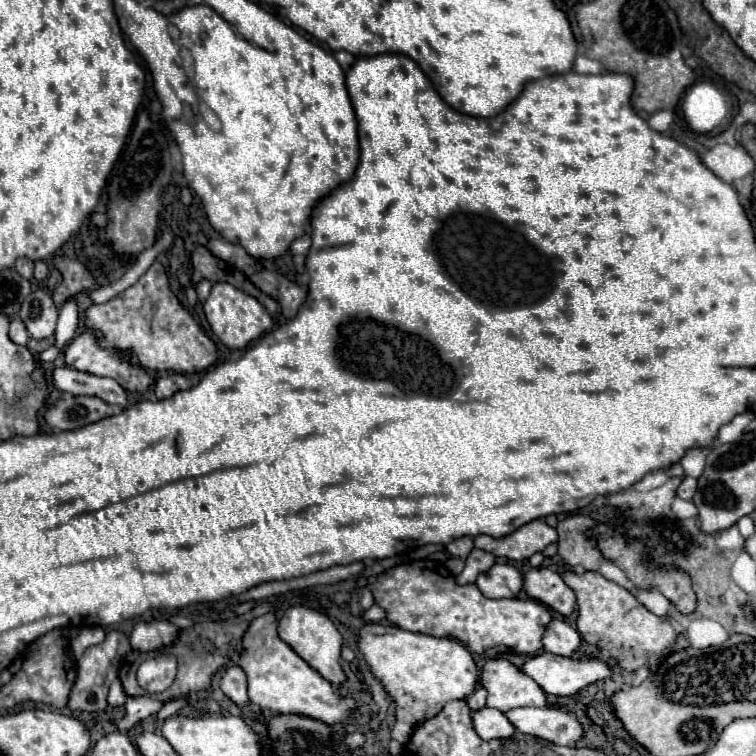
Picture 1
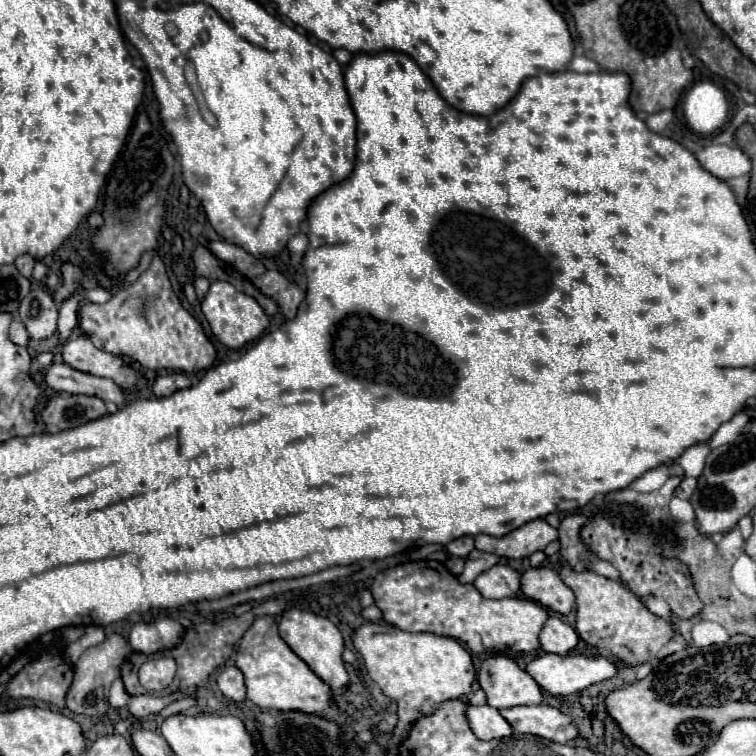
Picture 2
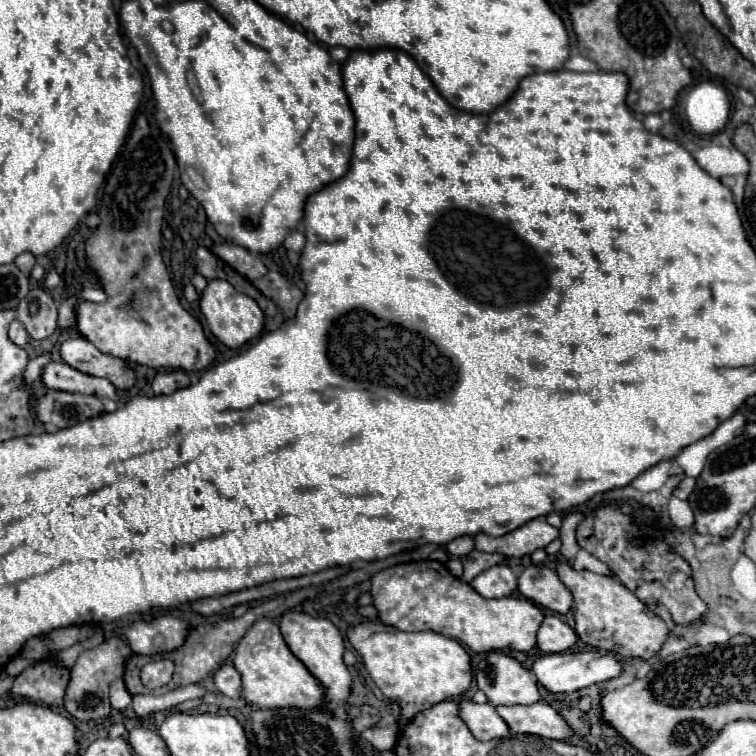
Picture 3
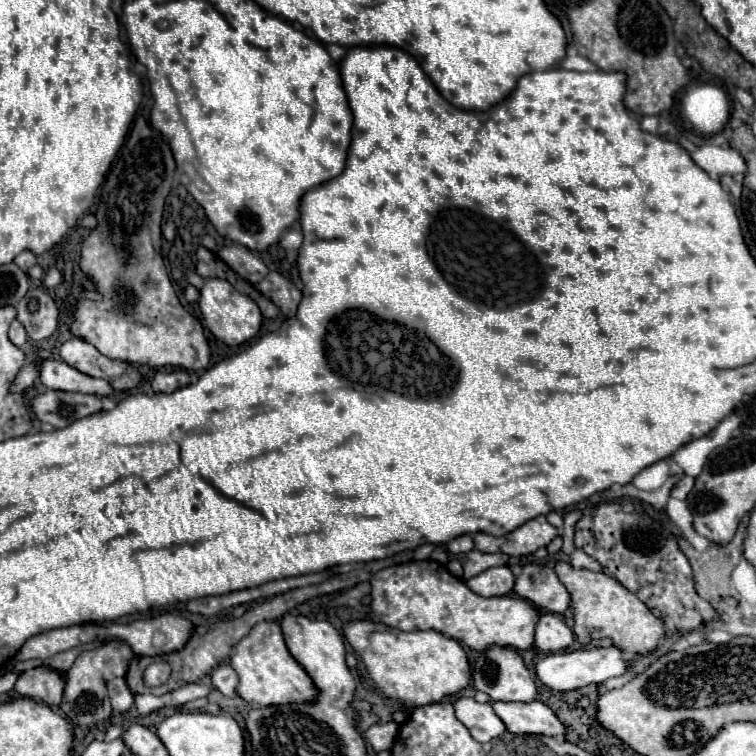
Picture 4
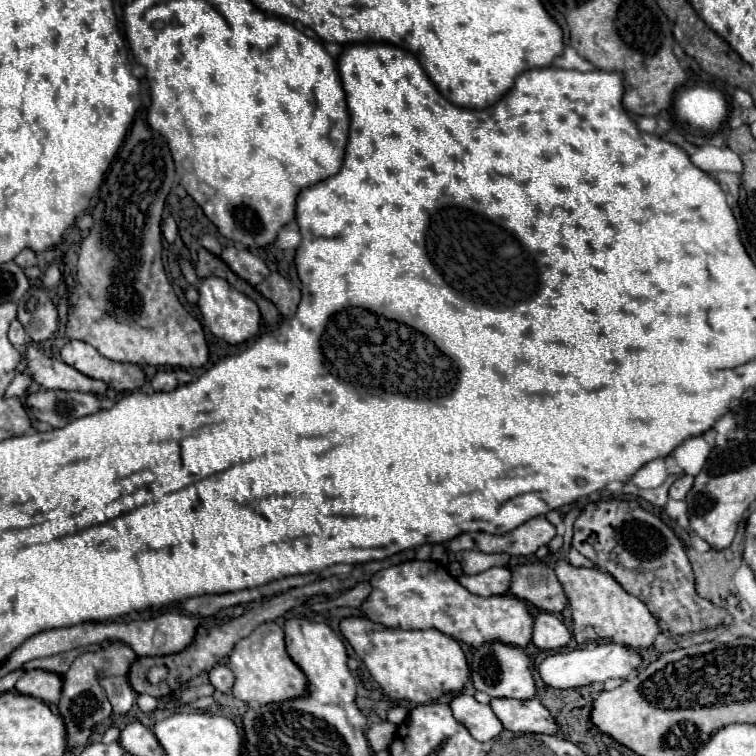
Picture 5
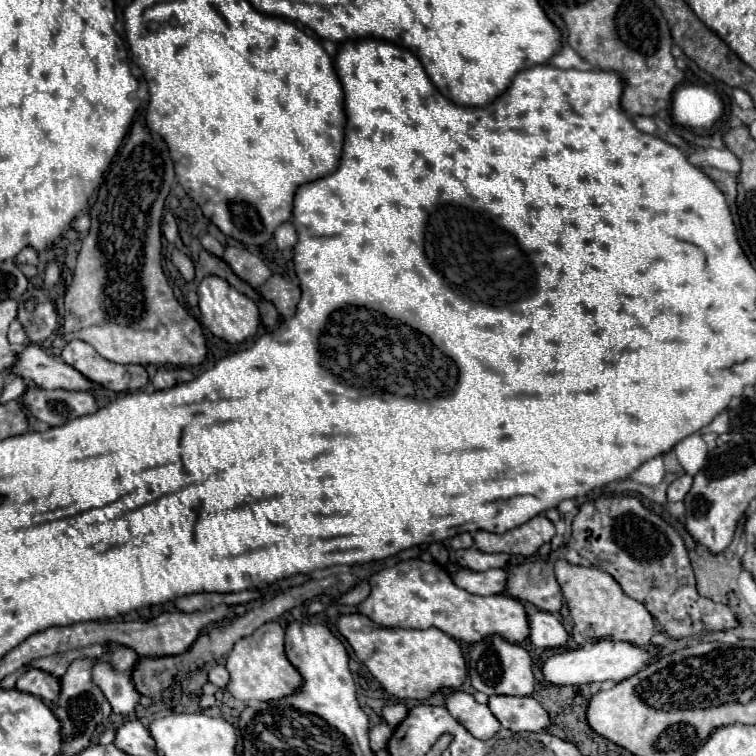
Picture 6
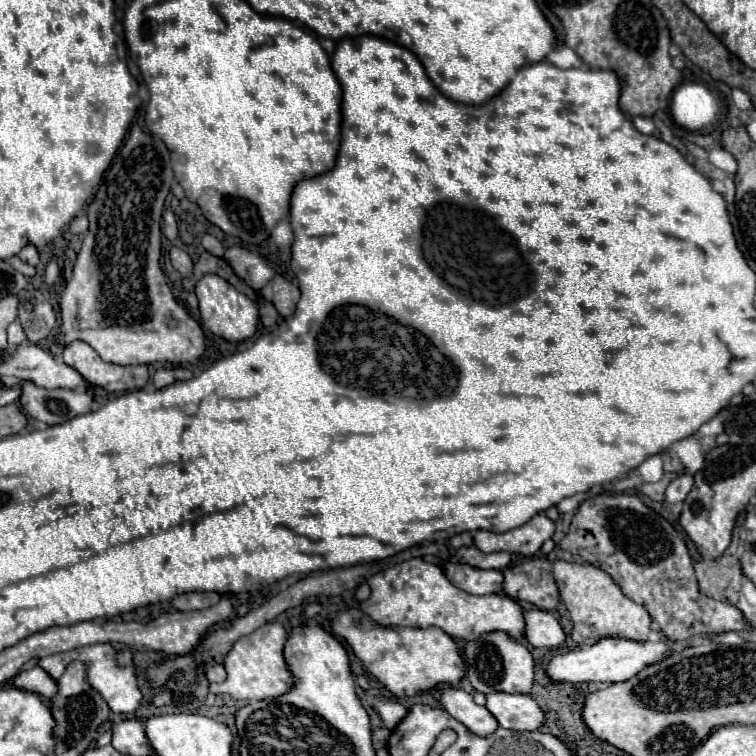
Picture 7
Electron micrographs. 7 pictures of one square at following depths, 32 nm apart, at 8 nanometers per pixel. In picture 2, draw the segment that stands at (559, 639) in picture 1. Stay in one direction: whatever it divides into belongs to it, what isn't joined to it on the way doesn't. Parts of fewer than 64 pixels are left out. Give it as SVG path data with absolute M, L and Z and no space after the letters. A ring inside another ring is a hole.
M550 616L540 630L540 648L544 652L568 654L578 644L578 634L558 616Z

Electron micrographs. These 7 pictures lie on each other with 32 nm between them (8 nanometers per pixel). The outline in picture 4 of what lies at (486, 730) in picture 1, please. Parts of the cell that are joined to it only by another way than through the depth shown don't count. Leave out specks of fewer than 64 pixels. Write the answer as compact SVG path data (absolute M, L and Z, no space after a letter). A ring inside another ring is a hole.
M462 696L454 702L454 712L478 742L490 742L506 732L504 722L494 714L490 704L478 704L474 698Z

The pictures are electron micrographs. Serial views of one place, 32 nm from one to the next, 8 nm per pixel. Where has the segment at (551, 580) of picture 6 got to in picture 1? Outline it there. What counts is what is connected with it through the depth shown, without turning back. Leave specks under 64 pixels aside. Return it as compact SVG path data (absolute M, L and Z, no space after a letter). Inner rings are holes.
M530 568L524 574L524 592L562 616L568 616L576 606L572 588L568 588L562 576L550 568Z

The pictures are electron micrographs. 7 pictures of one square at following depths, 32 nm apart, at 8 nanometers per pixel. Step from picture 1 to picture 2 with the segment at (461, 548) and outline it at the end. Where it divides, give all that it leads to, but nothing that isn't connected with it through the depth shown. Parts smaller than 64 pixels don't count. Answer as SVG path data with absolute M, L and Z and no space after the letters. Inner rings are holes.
M462 536L462 538L456 538L454 542L450 542L450 544L446 546L446 550L448 550L452 556L466 558L466 556L474 550L474 538L472 538L472 536Z

